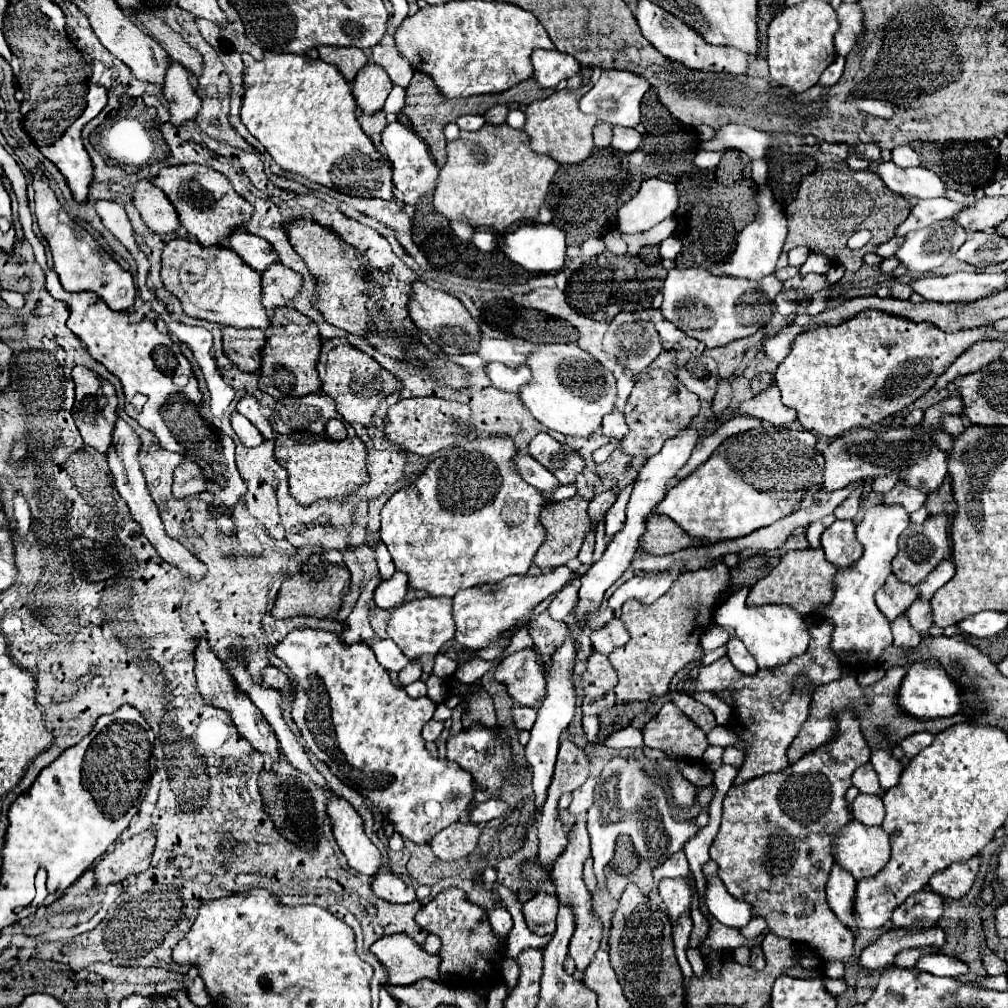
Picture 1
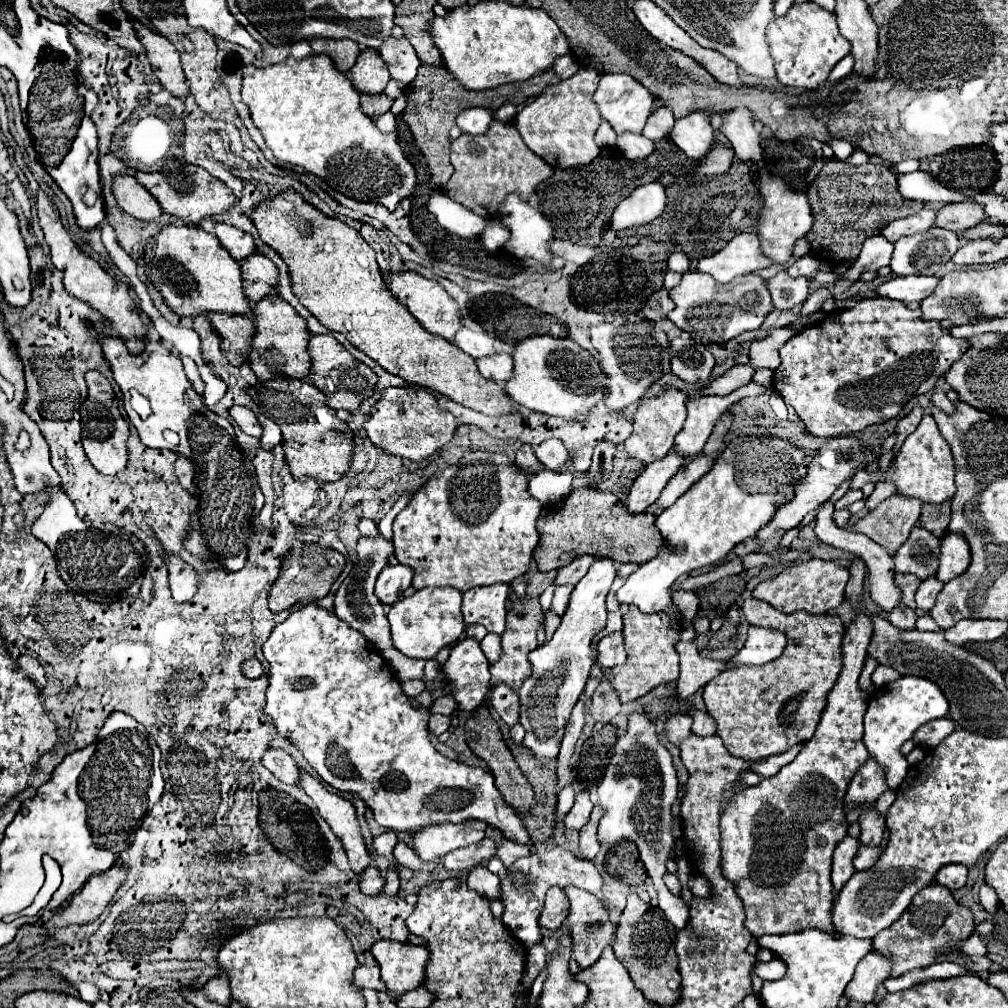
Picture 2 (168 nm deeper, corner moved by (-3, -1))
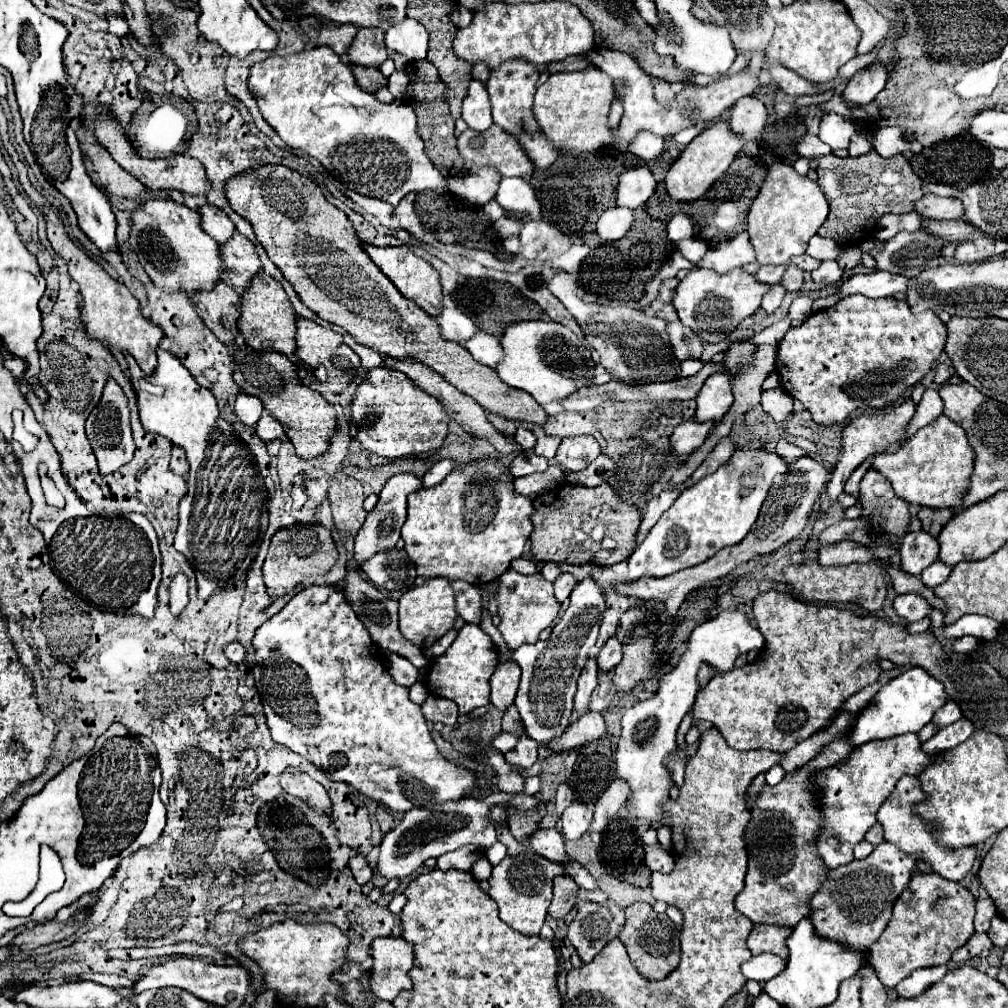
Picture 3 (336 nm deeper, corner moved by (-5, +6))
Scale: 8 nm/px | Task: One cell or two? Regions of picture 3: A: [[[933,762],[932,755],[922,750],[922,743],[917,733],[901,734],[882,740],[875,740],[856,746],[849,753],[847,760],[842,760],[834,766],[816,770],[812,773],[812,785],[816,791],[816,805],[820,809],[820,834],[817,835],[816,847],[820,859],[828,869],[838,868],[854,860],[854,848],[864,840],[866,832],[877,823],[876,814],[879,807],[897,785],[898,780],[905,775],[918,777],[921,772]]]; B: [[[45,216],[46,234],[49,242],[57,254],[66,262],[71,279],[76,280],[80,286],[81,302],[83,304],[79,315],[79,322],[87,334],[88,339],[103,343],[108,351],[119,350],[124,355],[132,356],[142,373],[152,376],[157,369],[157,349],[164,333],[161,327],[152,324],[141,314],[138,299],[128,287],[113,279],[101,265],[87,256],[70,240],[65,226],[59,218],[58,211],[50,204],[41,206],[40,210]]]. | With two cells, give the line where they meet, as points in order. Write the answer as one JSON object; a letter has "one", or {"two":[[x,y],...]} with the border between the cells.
{"A":"one","B":"one"}

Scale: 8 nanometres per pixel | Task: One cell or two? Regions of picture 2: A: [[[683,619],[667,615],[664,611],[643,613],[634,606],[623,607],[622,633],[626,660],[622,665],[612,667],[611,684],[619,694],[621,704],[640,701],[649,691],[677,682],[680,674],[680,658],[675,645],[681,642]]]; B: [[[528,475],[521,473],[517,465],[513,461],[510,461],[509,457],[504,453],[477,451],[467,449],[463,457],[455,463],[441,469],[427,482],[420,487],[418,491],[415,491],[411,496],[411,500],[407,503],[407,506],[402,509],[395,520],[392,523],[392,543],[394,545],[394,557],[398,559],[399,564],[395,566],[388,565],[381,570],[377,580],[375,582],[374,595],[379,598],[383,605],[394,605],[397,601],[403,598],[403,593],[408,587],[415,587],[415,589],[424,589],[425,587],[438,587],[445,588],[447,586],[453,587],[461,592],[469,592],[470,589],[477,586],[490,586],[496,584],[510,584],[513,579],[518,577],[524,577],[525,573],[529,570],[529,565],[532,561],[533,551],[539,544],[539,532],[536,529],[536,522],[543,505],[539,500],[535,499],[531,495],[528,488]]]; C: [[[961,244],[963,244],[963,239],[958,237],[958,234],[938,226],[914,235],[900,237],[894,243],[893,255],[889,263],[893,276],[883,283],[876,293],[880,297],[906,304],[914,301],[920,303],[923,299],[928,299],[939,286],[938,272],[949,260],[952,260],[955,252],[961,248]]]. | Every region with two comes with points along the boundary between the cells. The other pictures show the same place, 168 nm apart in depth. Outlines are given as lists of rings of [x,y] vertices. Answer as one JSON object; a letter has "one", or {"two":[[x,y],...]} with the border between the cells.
{"A":"one","B":{"two":[[399,564],[405,564],[412,570],[412,584]]},"C":{"two":[[893,276],[910,274],[938,276]]}}

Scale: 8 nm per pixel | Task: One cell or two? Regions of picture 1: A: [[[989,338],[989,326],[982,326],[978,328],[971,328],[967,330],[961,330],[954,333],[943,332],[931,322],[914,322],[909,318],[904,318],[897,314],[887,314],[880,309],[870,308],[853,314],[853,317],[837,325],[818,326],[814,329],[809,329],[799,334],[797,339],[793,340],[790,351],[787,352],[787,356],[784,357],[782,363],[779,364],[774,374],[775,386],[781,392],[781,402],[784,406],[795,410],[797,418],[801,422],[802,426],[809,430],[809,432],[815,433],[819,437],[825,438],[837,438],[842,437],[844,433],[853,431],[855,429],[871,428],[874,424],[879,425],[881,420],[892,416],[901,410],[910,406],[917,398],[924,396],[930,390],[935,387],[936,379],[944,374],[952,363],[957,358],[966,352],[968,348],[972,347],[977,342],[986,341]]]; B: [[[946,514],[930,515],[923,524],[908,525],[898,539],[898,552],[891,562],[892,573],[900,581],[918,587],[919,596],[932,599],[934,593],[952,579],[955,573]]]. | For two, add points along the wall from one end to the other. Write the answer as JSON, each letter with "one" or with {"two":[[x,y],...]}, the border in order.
{"A":"one","B":{"two":[[950,558],[947,557],[941,560],[918,586]]}}

